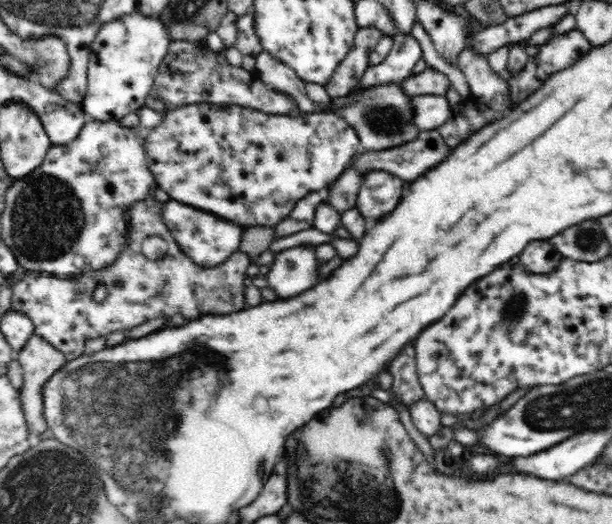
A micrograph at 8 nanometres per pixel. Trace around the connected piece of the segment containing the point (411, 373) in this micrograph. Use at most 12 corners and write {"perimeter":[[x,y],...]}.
{"perimeter":[[413,343],[387,367],[405,406],[425,398]]}

